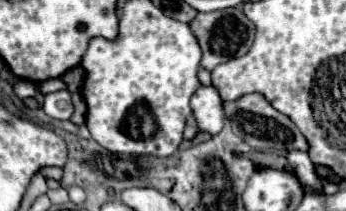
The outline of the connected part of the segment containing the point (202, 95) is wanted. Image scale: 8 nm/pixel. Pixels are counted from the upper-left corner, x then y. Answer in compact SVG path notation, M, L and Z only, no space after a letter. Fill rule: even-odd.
M213 85L199 87L191 97L191 109L193 109L193 115L197 117L201 131L217 135L223 129L225 113L223 113L223 99L217 87Z

